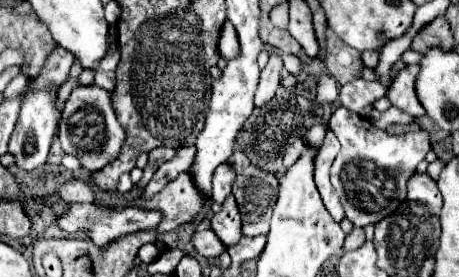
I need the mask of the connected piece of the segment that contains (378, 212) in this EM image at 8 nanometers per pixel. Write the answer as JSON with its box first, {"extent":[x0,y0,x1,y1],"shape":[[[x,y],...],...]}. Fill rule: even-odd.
{"extent":[330,107,430,227],"shape":[[[338,107],[330,117],[330,127],[334,135],[338,137],[342,149],[338,157],[332,163],[332,185],[336,193],[340,195],[340,201],[346,211],[346,219],[354,223],[354,227],[366,227],[370,223],[378,223],[380,219],[392,215],[398,205],[406,199],[406,183],[416,173],[416,165],[426,157],[430,151],[430,131],[420,129],[416,133],[404,133],[404,135],[388,135],[386,131],[372,125],[370,119],[364,119],[346,107]]]}

